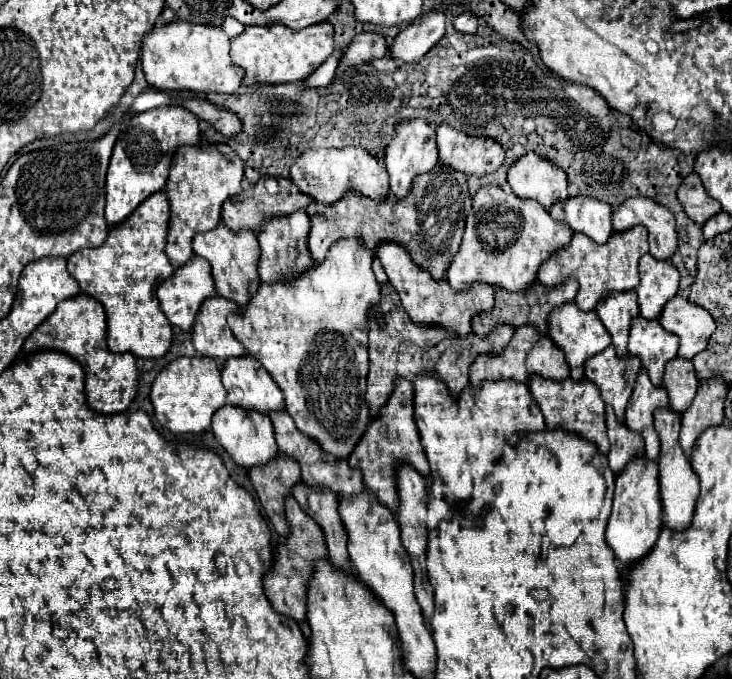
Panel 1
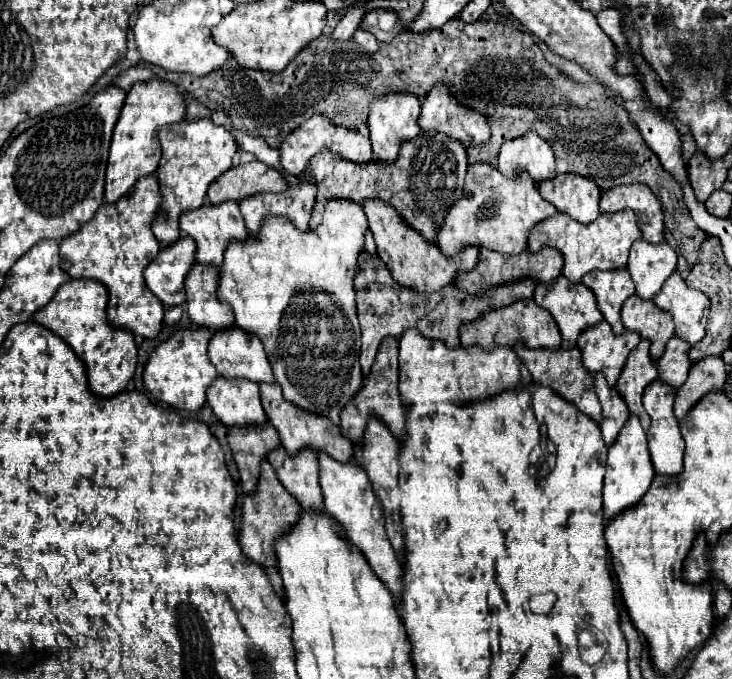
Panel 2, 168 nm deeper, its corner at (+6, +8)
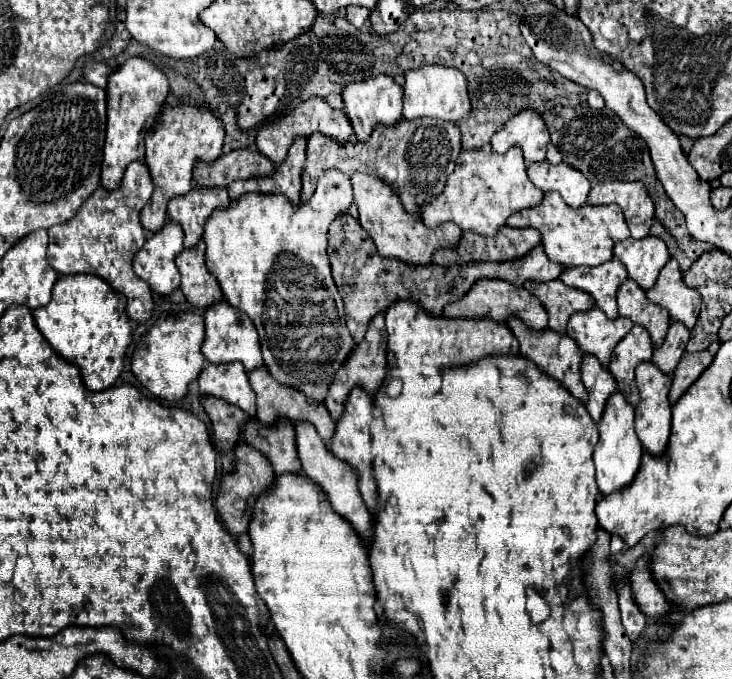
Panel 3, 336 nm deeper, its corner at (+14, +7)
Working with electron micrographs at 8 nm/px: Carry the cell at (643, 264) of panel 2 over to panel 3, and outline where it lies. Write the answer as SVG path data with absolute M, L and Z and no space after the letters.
M648 235L640 241L630 237L616 243L614 257L624 263L628 277L636 281L644 291L648 291L656 283L662 267L670 259L664 241L654 235Z

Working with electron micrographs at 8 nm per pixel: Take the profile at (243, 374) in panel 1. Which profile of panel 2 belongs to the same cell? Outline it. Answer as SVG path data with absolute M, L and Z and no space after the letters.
M232 326L232 330L224 330L220 334L214 332L208 344L208 358L220 376L246 378L256 384L274 382L274 374L260 338L238 330L238 326Z

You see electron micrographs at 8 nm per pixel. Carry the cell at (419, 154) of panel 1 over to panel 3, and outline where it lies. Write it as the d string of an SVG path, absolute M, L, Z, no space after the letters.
M376 75L366 81L350 83L350 87L344 87L344 91L342 91L342 99L344 99L344 111L360 141L368 141L368 137L372 135L376 125L392 127L402 119L404 89L388 75Z

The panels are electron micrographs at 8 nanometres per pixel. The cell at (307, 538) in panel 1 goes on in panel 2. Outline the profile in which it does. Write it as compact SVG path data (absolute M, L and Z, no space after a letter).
M264 460L256 490L252 494L246 494L242 502L242 522L238 530L238 542L244 556L260 566L276 566L274 540L298 520L298 512L300 512L300 504L296 502L296 498L292 498L292 494L288 494L288 490L284 490L270 462Z

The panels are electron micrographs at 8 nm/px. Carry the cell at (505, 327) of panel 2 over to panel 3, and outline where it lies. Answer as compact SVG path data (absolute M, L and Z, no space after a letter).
M482 279L460 301L444 307L444 317L448 319L484 319L486 317L496 323L506 323L506 319L512 315L518 317L522 323L526 323L530 329L542 331L548 327L548 313L544 311L542 303L524 287L512 287L510 283L502 283L502 281Z

